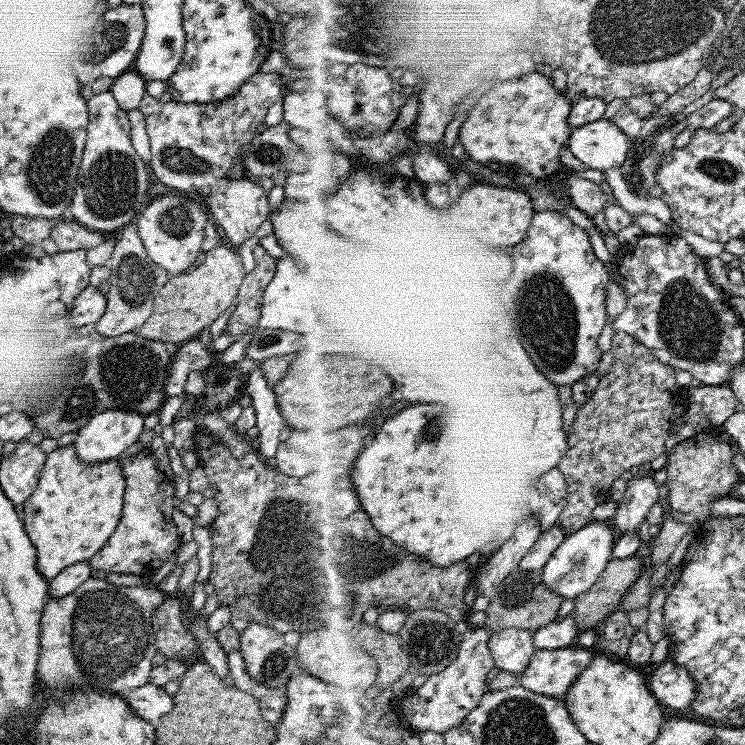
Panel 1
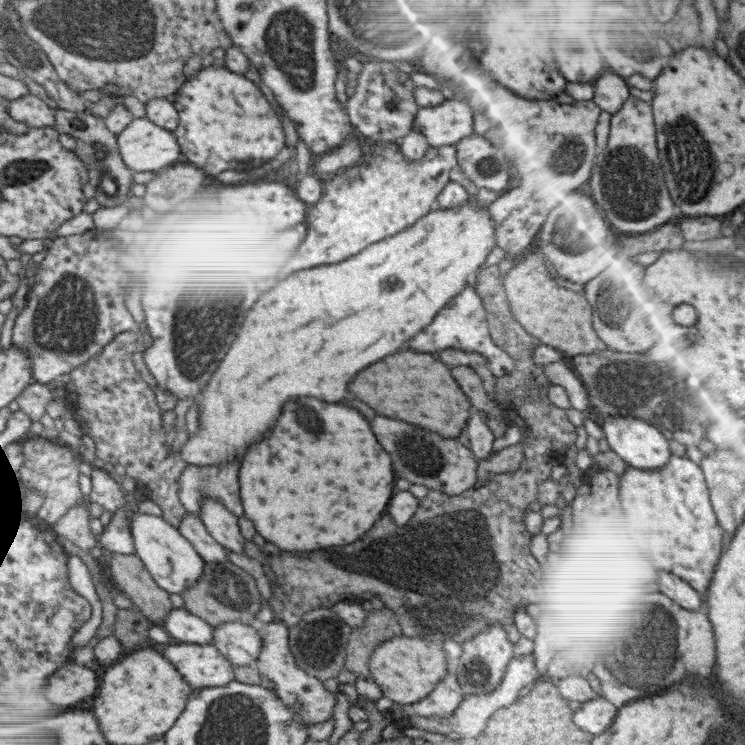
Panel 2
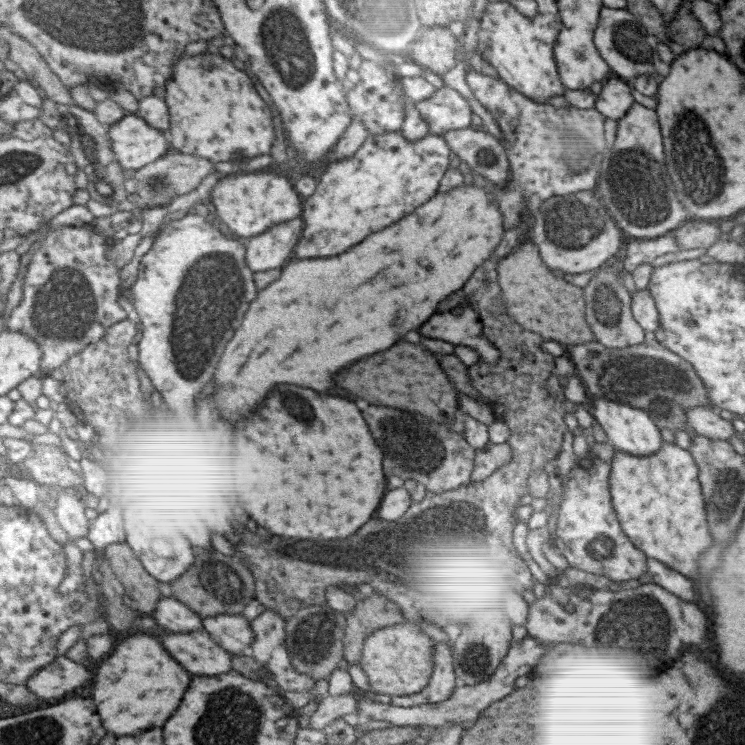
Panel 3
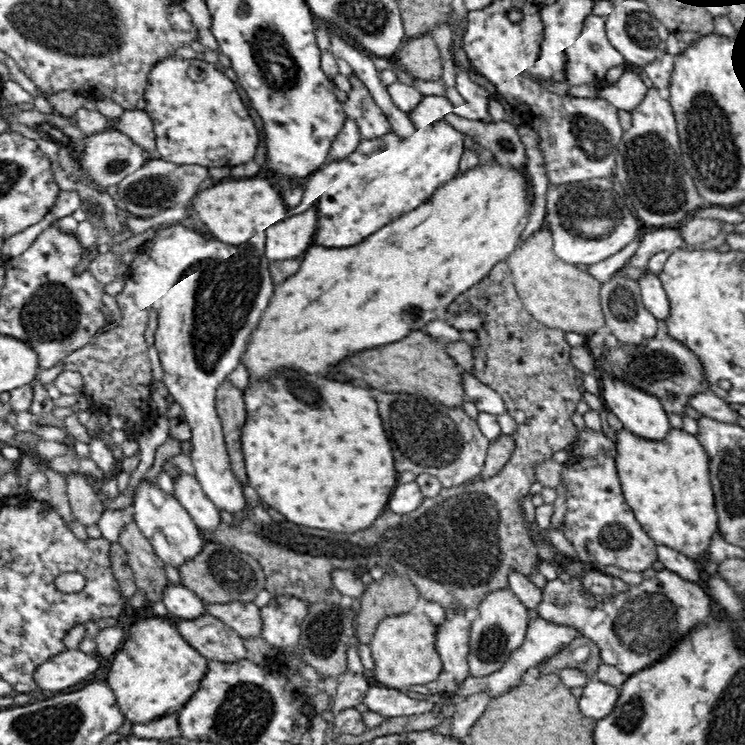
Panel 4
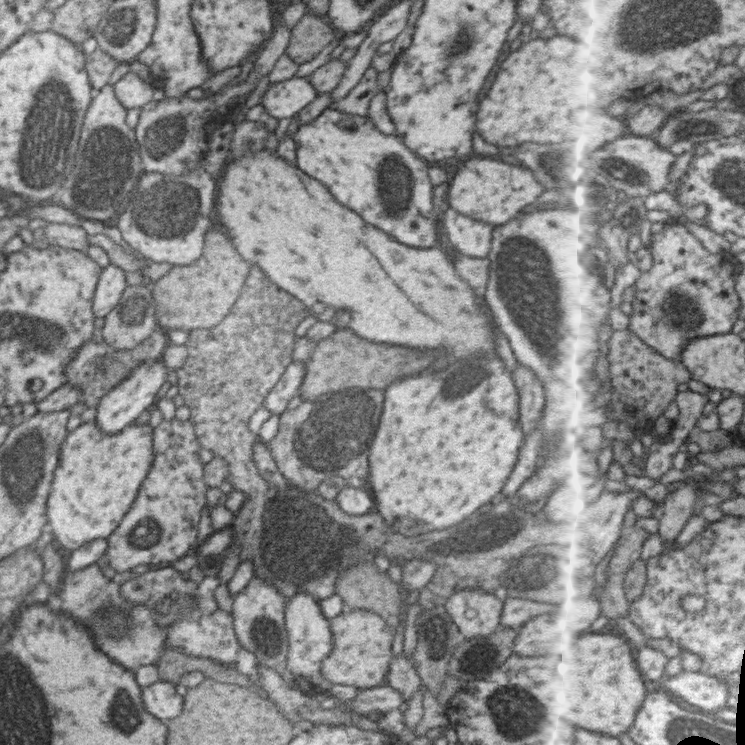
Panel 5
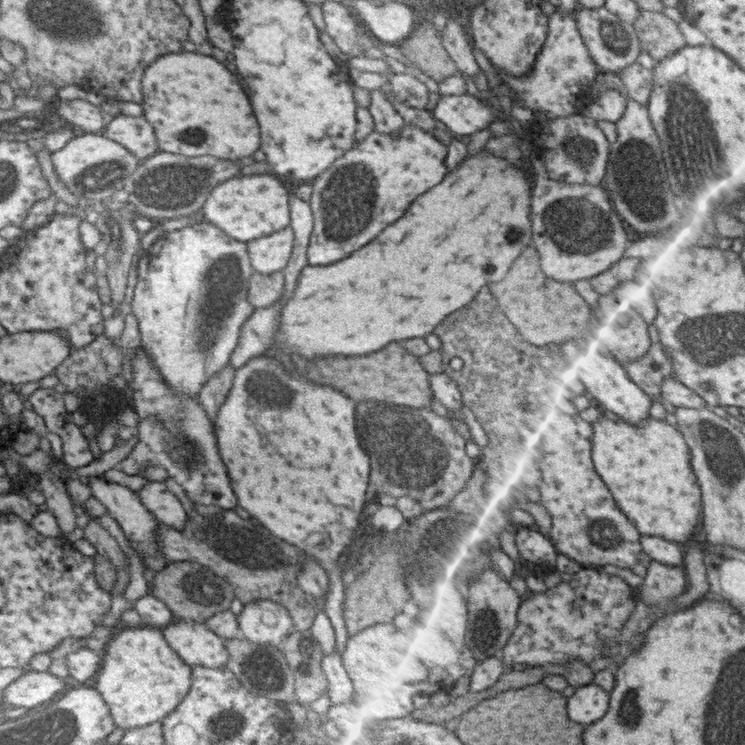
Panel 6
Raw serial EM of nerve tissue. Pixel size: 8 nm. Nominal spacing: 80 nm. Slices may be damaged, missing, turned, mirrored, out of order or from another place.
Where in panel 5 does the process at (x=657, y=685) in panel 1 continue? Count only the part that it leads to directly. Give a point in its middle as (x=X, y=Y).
(x=697, y=689)

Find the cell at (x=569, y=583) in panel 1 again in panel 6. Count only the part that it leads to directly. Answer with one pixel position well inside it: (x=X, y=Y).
(x=134, y=521)

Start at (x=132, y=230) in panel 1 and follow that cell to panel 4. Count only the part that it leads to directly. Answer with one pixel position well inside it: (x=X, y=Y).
(x=626, y=320)

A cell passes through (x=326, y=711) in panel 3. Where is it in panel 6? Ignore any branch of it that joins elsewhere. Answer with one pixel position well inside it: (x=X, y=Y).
(x=340, y=690)

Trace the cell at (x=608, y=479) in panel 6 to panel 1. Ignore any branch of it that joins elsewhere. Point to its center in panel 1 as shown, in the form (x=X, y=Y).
(x=76, y=508)

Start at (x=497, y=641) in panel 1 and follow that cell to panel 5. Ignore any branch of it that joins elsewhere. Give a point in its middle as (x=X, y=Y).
(x=515, y=612)

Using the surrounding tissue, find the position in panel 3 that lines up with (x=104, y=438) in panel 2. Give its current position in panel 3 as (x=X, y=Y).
(x=99, y=431)

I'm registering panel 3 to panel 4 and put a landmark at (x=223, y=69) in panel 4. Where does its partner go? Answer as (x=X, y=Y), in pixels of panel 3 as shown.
(x=237, y=60)

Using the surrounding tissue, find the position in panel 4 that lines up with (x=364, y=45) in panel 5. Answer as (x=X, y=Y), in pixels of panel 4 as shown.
(x=367, y=64)

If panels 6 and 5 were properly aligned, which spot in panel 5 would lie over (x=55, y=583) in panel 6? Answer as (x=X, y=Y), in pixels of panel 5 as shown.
(x=682, y=586)

